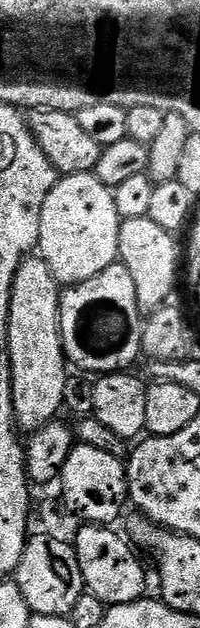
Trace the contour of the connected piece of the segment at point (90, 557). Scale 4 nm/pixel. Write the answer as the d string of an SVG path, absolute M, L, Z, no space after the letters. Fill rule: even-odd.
M104 525L80 526L75 548L79 559L79 571L83 571L85 588L95 595L105 606L135 603L146 596L145 569L141 566L138 550L124 536L116 533L116 528Z

